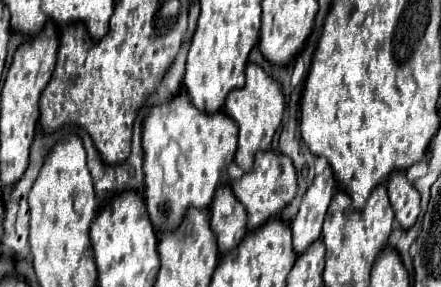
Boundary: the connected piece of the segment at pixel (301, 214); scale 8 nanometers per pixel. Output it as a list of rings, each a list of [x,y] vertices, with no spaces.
[[[330,168],[314,178],[308,190],[302,196],[300,210],[292,220],[292,236],[294,236],[294,250],[302,254],[314,240],[320,238],[322,222],[328,210],[328,204],[336,192],[336,176]]]

